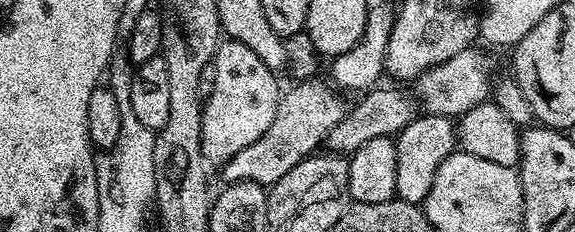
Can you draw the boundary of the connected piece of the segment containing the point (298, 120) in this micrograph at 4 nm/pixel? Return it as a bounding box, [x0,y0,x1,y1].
[220,78,347,186]

